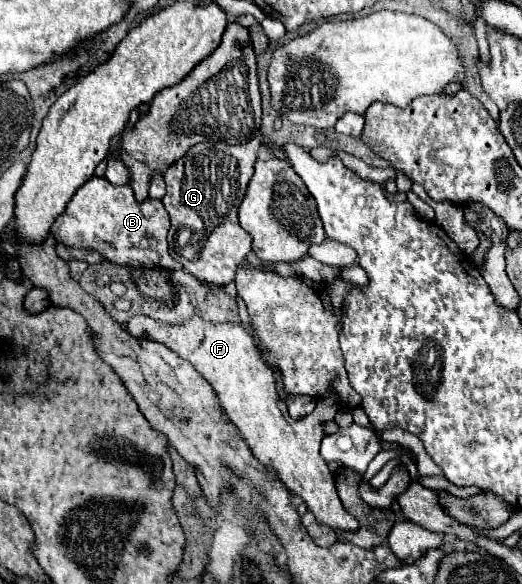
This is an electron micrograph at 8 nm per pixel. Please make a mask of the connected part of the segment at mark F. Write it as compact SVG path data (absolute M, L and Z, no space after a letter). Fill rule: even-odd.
M134 315L128 320L126 328L134 338L166 344L180 358L188 360L212 384L224 414L240 430L252 454L264 466L270 466L278 472L278 478L284 482L284 486L288 486L290 492L306 502L308 510L320 524L344 532L358 530L356 518L344 510L338 498L334 474L320 456L324 422L334 420L336 412L340 410L340 402L332 394L320 398L318 406L308 418L290 418L286 402L282 402L278 396L274 372L264 364L264 360L260 360L256 344L244 326L200 322L200 318L196 318L196 322L188 322L188 326L168 326L145 315Z

